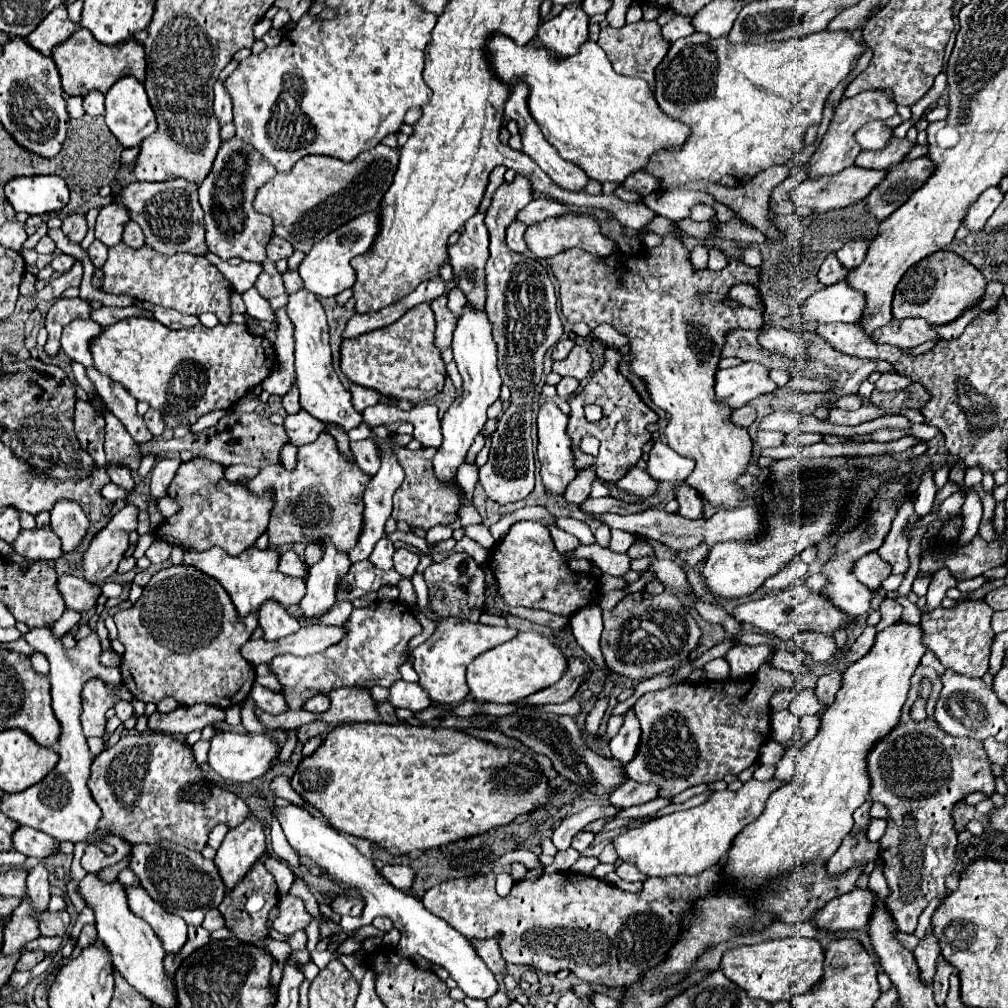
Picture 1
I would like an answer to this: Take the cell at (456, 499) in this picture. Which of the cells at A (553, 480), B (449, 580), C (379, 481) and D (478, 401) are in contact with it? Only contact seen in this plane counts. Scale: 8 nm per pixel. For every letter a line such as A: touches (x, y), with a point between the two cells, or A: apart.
A: apart
B: apart
C: touches (402, 480)
D: touches (436, 474)

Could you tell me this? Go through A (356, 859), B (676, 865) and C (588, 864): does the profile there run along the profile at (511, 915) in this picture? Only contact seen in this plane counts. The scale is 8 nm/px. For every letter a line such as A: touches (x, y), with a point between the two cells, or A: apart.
A: touches (444, 919)
B: touches (684, 874)
C: touches (578, 873)

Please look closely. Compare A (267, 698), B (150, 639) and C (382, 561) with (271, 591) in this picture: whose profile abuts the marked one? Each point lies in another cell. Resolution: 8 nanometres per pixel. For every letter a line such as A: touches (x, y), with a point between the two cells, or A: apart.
A: apart
B: touches (222, 587)
C: apart

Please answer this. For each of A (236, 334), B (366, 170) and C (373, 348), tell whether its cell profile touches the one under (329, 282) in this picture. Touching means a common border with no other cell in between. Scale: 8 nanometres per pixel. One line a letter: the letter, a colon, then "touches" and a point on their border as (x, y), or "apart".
A: apart
B: touches (339, 227)
C: apart

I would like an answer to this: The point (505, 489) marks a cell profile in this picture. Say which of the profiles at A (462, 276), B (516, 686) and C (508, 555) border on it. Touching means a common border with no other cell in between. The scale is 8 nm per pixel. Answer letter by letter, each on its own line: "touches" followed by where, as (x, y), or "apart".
A: touches (487, 261)
B: apart
C: apart

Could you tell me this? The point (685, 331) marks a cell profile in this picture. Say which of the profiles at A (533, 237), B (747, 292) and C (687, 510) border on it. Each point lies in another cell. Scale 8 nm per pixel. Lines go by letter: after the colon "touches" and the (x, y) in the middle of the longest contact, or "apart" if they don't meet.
A: touches (584, 250)
B: touches (739, 283)
C: touches (697, 492)

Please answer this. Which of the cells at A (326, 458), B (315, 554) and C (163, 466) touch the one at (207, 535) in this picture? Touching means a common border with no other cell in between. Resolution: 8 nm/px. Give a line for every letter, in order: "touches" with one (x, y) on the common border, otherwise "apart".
A: touches (259, 495)
B: apart
C: touches (172, 478)

